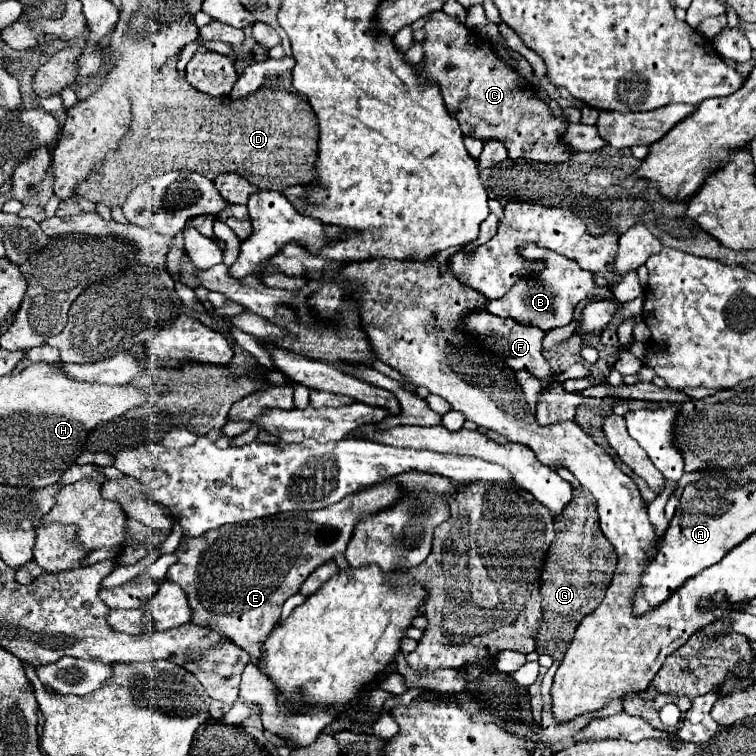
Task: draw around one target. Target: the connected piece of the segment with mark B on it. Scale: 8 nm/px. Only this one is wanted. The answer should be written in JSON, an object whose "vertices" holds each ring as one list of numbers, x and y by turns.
{"vertices":[[530,243,520,247,520,255,524,255,524,259,540,259,544,267,536,275,528,275,528,279,520,279,520,283,516,283,516,287,512,287,512,291,508,291,504,299,490,301,486,307,488,313,516,319,518,323,534,325,534,327,540,327,542,331,550,331,556,327,564,327,572,321,572,309,576,307,578,301,586,299,588,295,604,295,604,297,610,295,608,287,594,285,592,273,580,269,576,261,564,259,564,255,560,253,534,247,534,243]]}

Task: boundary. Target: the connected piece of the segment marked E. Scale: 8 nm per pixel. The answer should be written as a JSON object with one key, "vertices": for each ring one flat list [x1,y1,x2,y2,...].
{"vertices":[[382,481,370,489,348,495,342,501,334,503,332,507,324,507,320,511,290,511,290,513,280,513,264,519,254,519,248,523,224,525,198,539,188,539,188,549,176,551,178,563,168,569,166,579,174,581,186,591,194,613,192,623,224,633,228,639,232,639,232,643,236,643,238,647,242,647,244,651,248,651,258,659,260,645,264,643,272,627,278,623,284,601,290,595,298,593,300,585,316,567,334,559,336,553,346,551,352,531,362,517,396,505,400,497,402,497,402,489,396,481]]}

